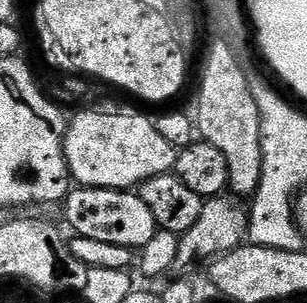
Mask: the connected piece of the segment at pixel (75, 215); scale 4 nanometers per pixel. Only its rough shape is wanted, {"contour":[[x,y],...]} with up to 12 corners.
{"contour":[[76,187],[75,236],[144,249],[158,231],[136,191]]}

